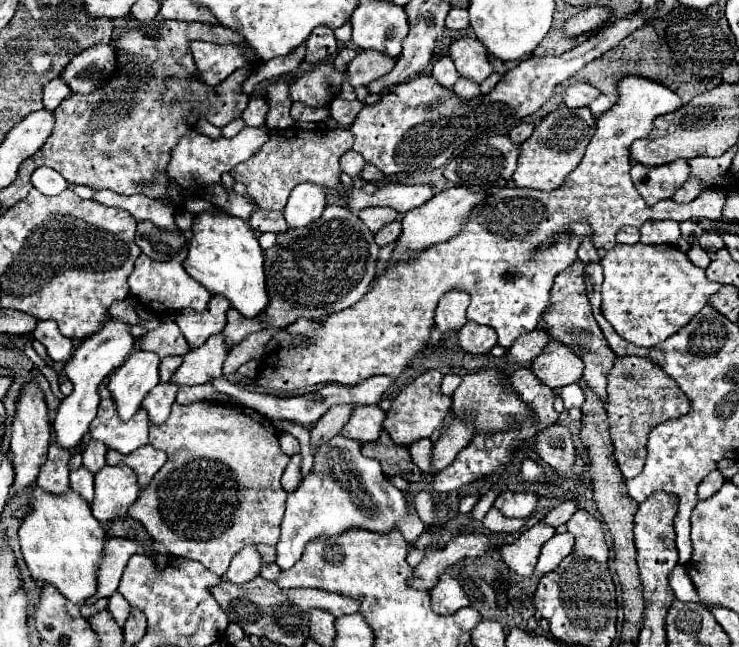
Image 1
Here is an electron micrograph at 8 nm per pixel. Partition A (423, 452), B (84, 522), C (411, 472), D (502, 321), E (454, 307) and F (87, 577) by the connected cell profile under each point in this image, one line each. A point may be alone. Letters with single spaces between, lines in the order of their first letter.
A
B F
C
D
E

